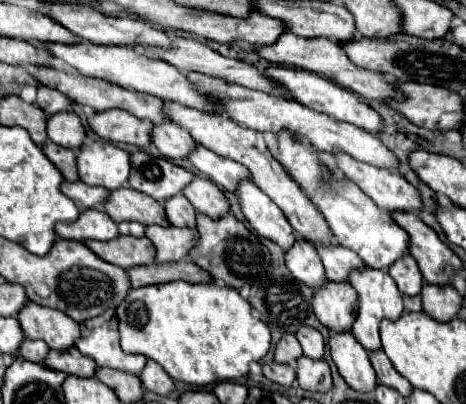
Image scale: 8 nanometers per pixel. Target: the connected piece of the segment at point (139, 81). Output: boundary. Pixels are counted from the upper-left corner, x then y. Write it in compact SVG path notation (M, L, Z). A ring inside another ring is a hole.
M80 40L74 44L50 42L50 44L44 44L44 48L52 56L56 56L62 62L66 62L68 66L72 66L82 76L112 80L112 84L120 84L122 88L132 88L136 92L146 92L146 94L152 94L160 100L176 100L180 104L188 104L190 108L204 108L208 112L216 112L216 106L212 104L212 100L204 100L204 96L200 96L196 92L196 88L192 88L192 84L188 84L188 78L178 68L174 68L172 64L168 64L164 60L146 58L144 54L138 54L132 48L100 46L100 44L92 44L86 40Z

